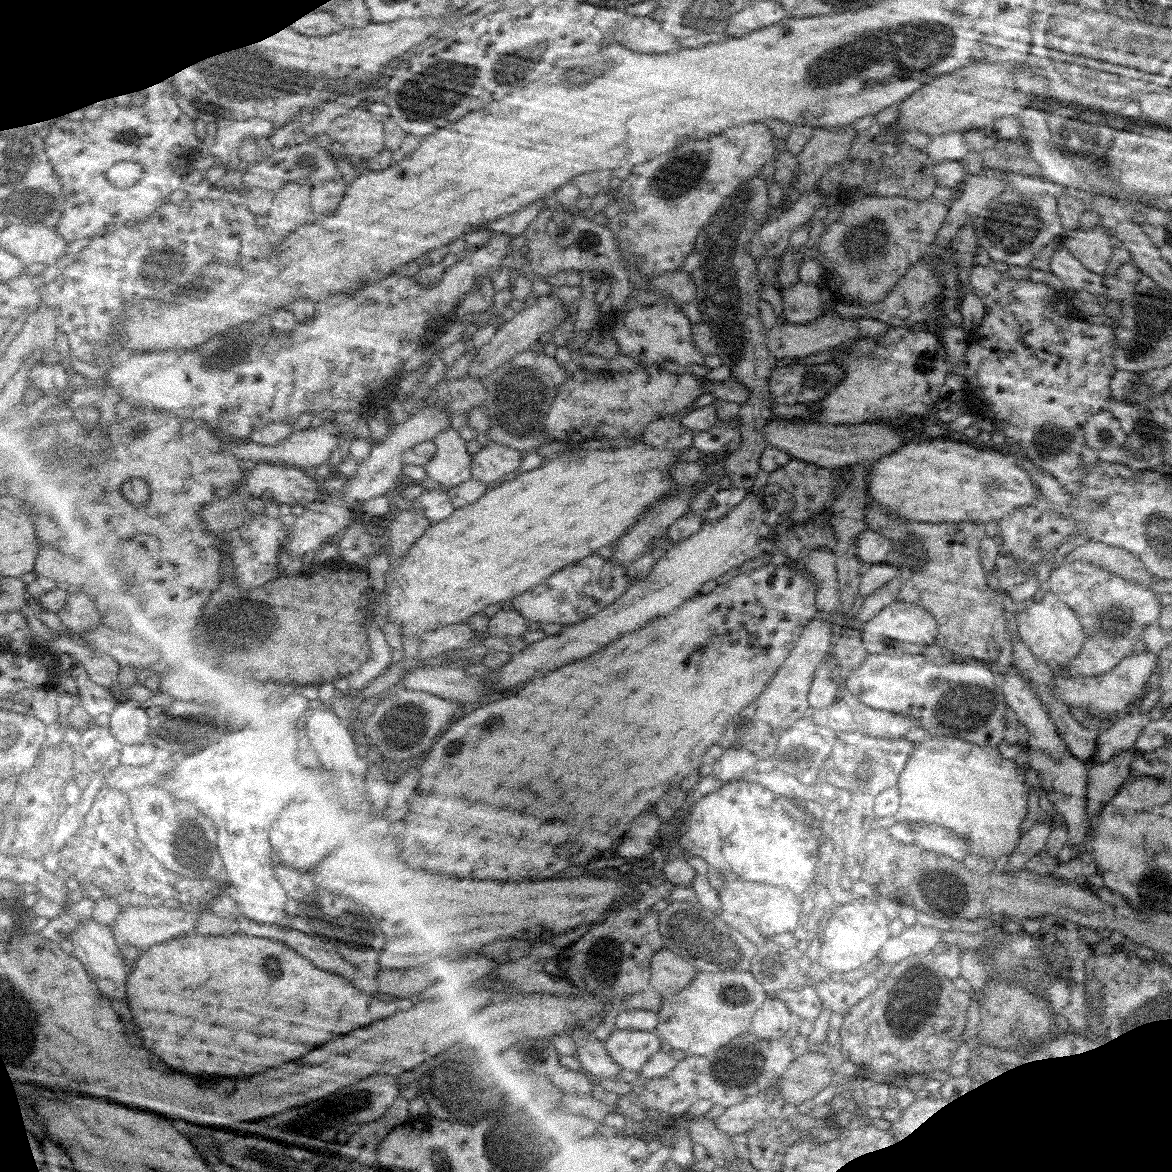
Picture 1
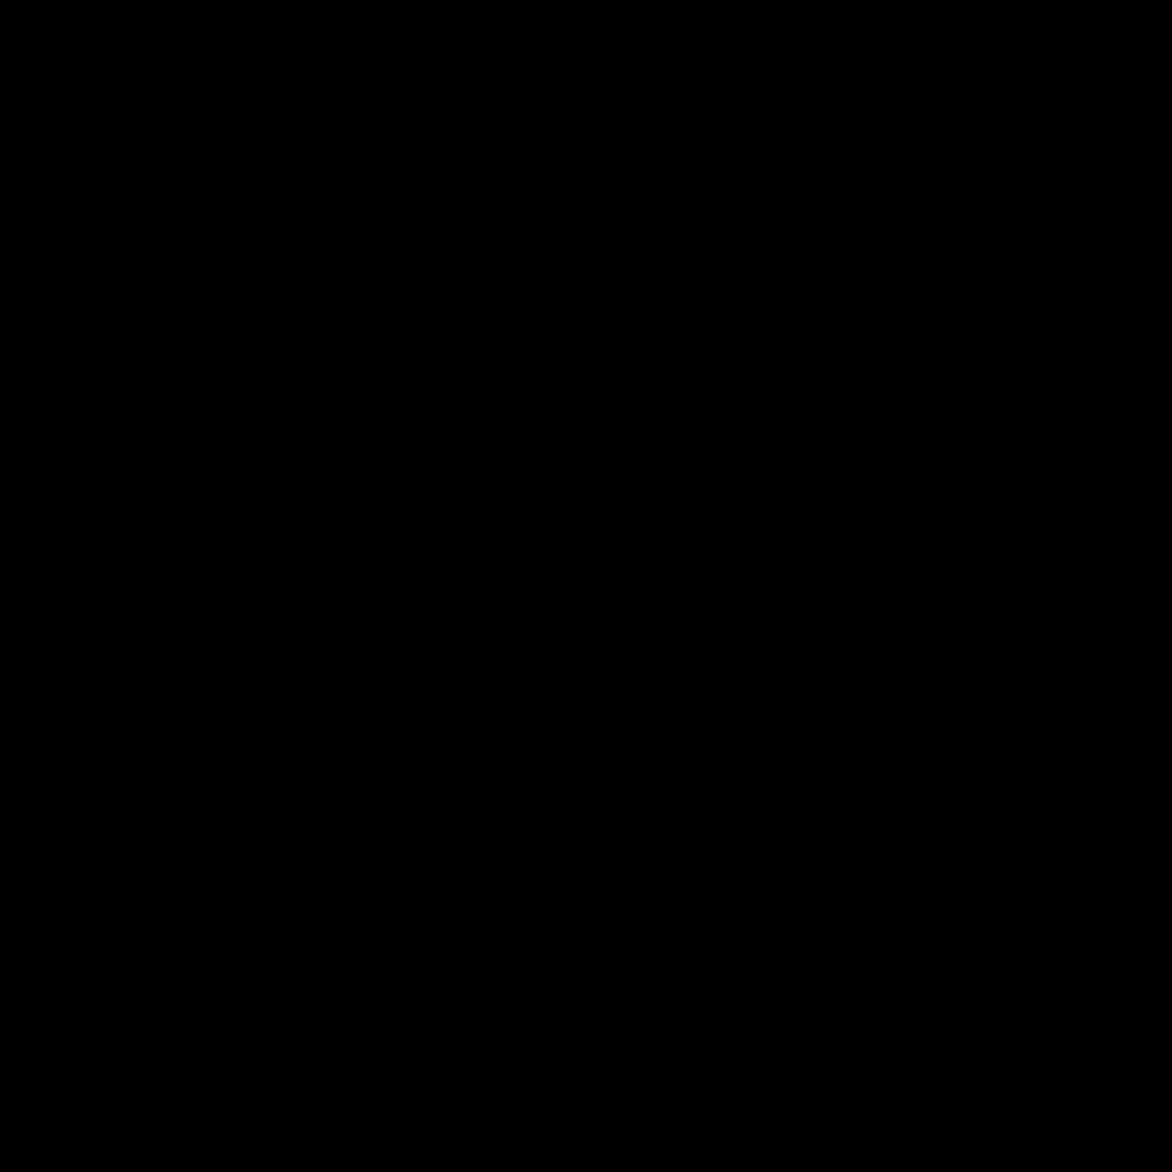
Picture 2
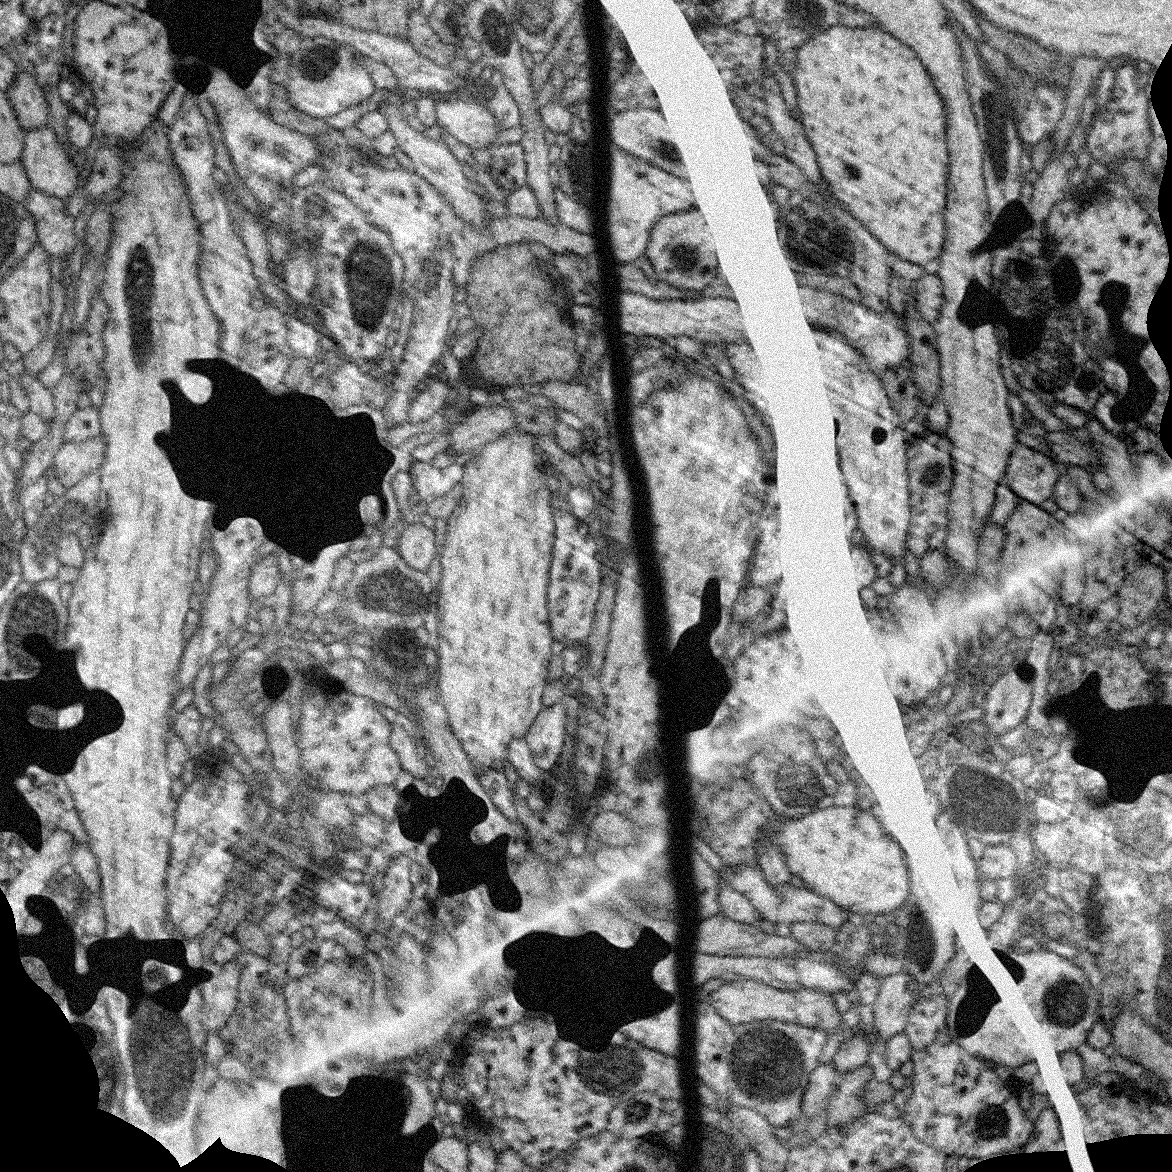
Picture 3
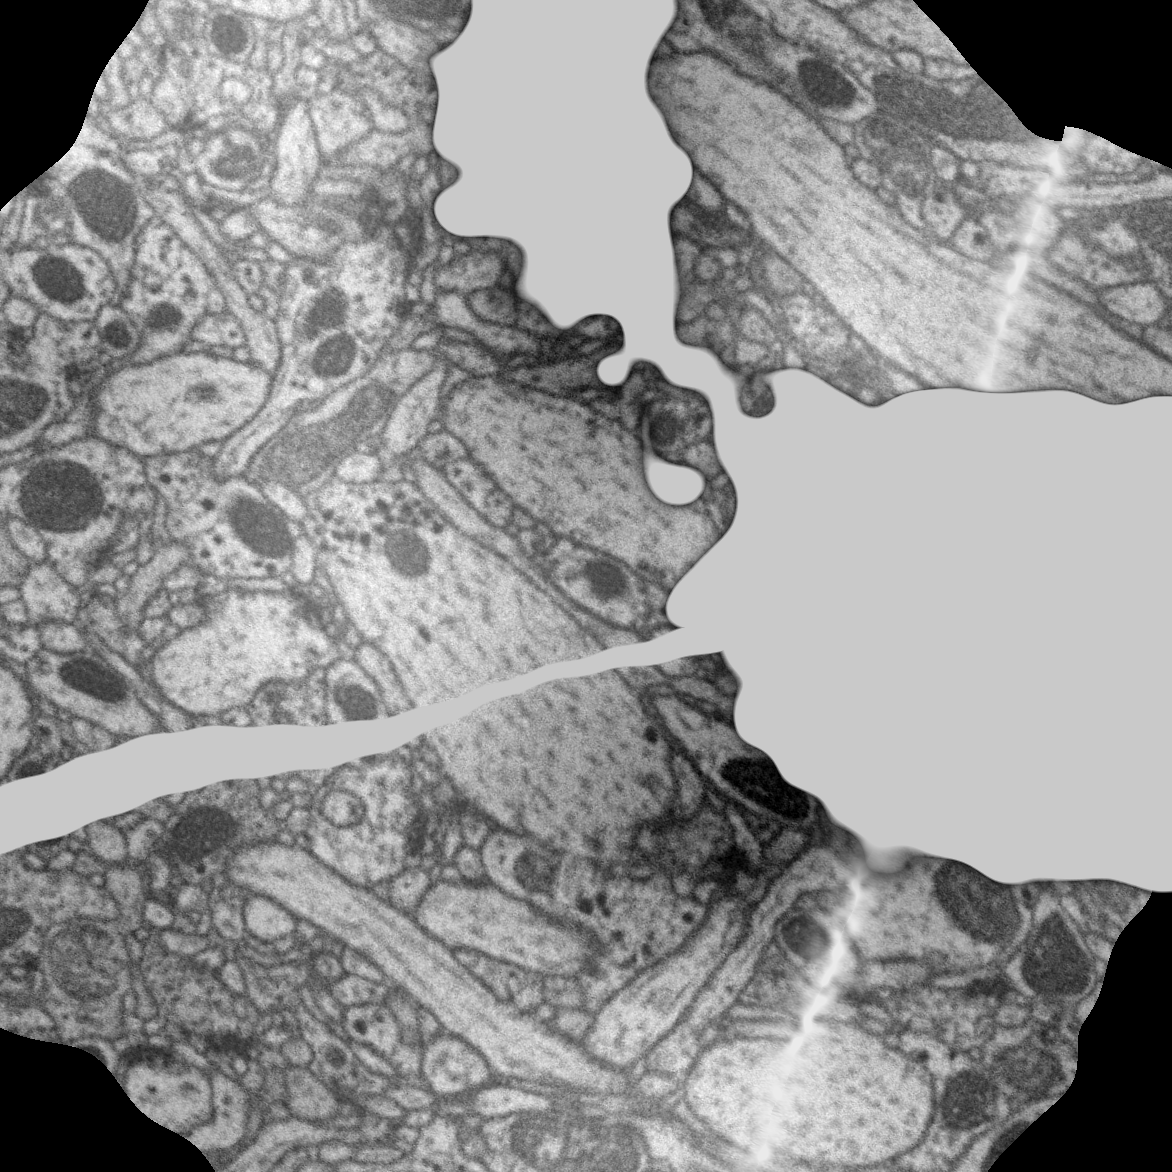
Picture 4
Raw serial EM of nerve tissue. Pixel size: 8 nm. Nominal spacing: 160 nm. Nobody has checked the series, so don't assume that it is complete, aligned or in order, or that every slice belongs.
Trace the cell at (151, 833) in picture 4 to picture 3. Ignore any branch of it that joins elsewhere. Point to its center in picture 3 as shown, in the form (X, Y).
(999, 861)

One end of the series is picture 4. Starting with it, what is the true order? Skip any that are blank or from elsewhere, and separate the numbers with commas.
4, 3, 1

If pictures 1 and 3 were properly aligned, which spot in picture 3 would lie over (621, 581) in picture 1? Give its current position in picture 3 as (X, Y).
(579, 632)

